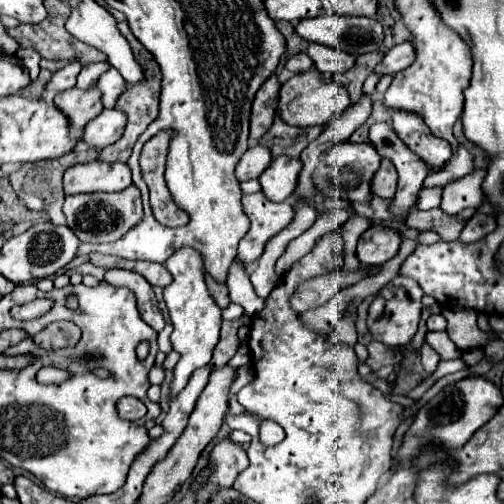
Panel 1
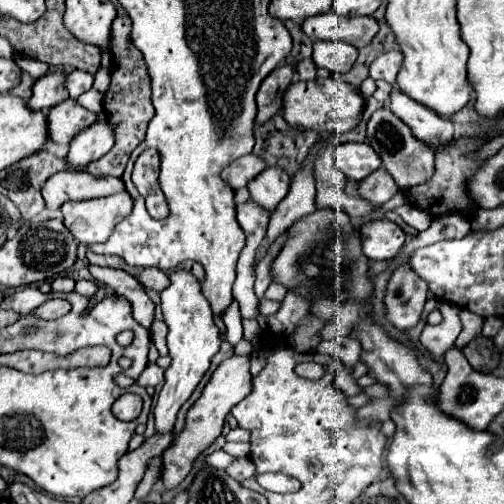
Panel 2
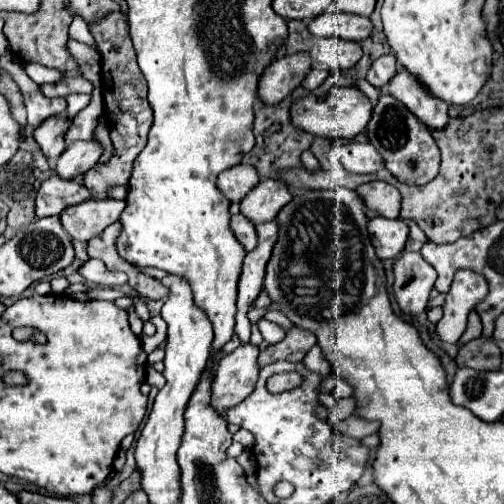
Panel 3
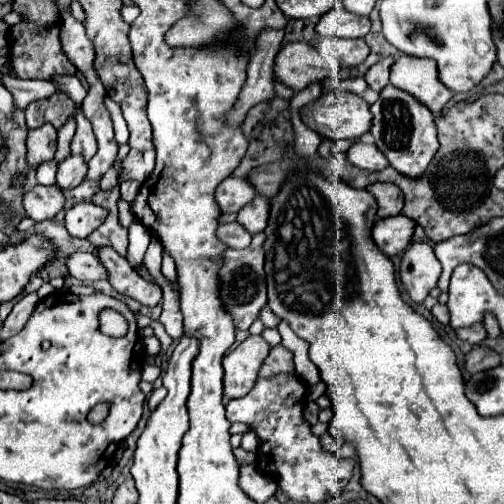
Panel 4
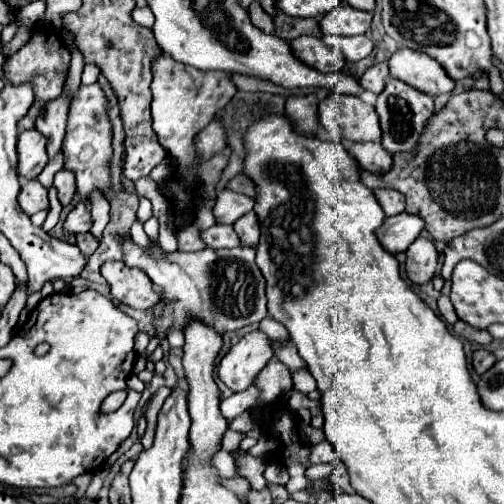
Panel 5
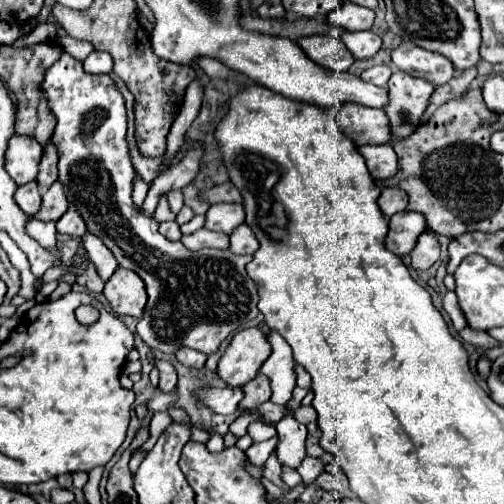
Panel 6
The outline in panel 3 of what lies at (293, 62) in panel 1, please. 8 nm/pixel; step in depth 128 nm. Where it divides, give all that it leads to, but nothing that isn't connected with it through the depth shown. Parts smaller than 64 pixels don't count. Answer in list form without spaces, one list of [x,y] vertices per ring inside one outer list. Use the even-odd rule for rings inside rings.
[[[314,68],[314,70],[304,78],[304,84],[302,84],[302,86],[304,86],[306,90],[316,90],[316,88],[326,80],[326,76],[328,76],[326,70],[316,70],[316,68]]]

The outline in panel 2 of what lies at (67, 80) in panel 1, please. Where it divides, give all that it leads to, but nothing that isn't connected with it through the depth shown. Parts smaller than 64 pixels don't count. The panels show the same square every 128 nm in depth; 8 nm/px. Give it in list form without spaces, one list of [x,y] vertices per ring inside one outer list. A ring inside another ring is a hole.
[[[62,72],[46,74],[44,78],[36,80],[32,86],[32,96],[28,100],[28,108],[36,112],[48,112],[56,104],[68,100],[68,92],[64,88],[64,76]]]

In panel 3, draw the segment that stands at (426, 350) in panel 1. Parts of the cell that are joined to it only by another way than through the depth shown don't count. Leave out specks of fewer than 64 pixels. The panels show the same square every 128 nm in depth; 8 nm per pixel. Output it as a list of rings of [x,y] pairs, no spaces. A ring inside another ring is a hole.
[[[458,270],[458,272],[462,272],[462,274],[454,276],[452,288],[448,292],[444,306],[442,306],[444,318],[436,324],[438,338],[444,342],[460,340],[460,336],[466,330],[468,314],[488,294],[488,282],[484,276],[480,276],[472,270]],[[448,332],[452,332],[452,334],[448,334]]]

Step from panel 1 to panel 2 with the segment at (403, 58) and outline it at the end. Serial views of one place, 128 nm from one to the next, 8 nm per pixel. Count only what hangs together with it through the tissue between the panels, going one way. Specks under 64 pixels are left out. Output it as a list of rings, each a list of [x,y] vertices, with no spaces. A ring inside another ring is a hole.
[[[390,50],[370,64],[370,76],[372,80],[386,80],[388,84],[394,84],[400,64],[402,64],[400,50]]]

